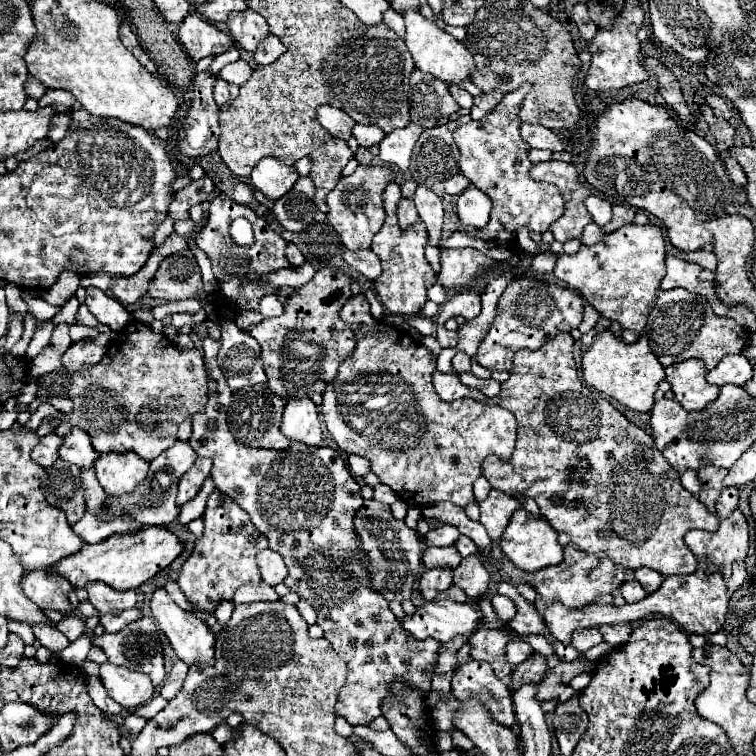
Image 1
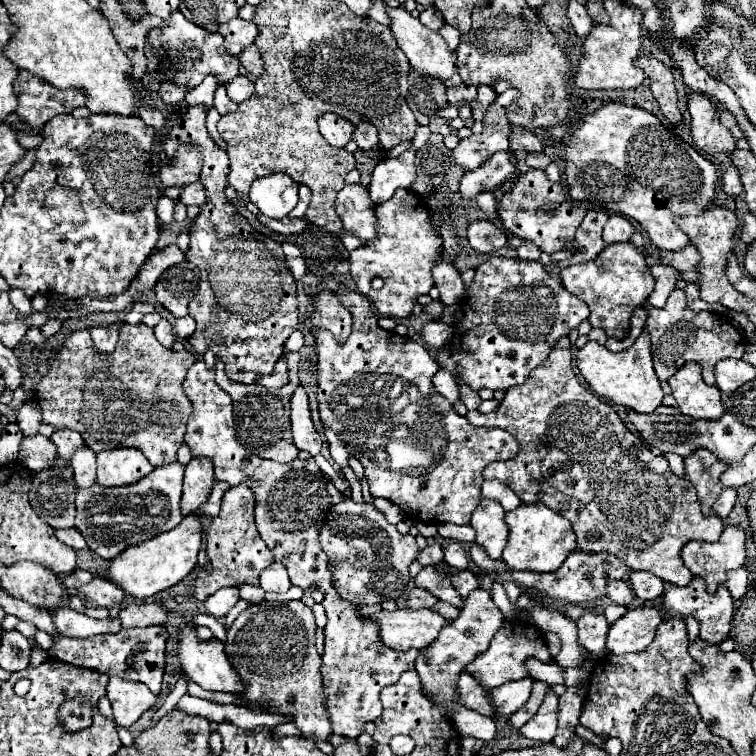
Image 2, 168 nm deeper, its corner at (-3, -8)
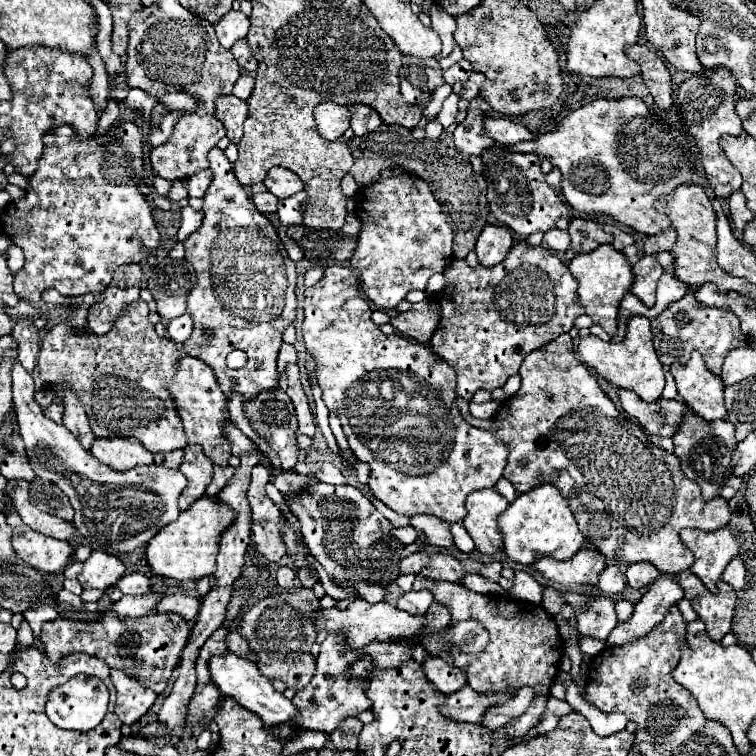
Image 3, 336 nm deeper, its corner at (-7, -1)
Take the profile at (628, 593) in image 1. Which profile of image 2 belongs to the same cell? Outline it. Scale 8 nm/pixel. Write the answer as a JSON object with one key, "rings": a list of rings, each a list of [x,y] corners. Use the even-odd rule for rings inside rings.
{"rings":[[[612,581],[612,583],[608,583],[606,597],[612,599],[614,603],[618,603],[618,605],[626,605],[626,607],[632,605],[632,601],[634,601],[632,589],[628,587],[626,581]]]}

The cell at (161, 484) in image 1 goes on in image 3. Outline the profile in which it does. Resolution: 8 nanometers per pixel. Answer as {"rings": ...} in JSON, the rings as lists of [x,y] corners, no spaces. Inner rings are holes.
{"rings":[[[18,358],[12,360],[12,390],[20,434],[32,470],[36,476],[60,486],[60,490],[70,498],[70,504],[76,510],[74,526],[92,548],[110,554],[134,552],[136,548],[146,546],[152,536],[178,518],[178,498],[186,486],[186,476],[178,468],[150,464],[136,466],[128,472],[116,472],[100,464],[90,452],[84,452],[72,432],[44,416],[42,408],[34,400],[34,380],[22,368]]]}

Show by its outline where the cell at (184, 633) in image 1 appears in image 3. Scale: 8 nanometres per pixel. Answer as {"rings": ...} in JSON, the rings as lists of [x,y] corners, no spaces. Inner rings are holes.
{"rings":[[[224,650],[224,654],[220,656],[212,656],[210,662],[208,662],[208,670],[210,670],[210,678],[212,682],[216,684],[216,688],[224,694],[224,696],[230,696],[234,698],[238,704],[242,704],[244,708],[248,708],[250,712],[256,712],[264,724],[272,726],[272,724],[290,724],[290,726],[298,726],[294,722],[294,716],[296,716],[296,708],[294,704],[280,692],[276,692],[272,688],[272,682],[268,678],[264,678],[256,664],[246,660],[246,658],[240,658],[238,654],[230,652],[230,650]]]}

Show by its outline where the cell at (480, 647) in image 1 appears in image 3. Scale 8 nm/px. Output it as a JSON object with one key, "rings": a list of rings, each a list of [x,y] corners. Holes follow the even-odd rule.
{"rings":[[[420,574],[414,580],[414,590],[422,590],[422,588],[430,590],[434,594],[436,602],[446,604],[450,608],[452,622],[478,618],[490,632],[490,644],[486,646],[484,652],[480,652],[480,654],[452,652],[454,664],[458,668],[464,668],[464,672],[468,674],[468,686],[472,690],[506,692],[512,688],[520,688],[524,684],[532,684],[532,688],[536,692],[536,700],[532,702],[532,708],[528,708],[528,712],[524,712],[524,716],[516,718],[512,724],[506,726],[506,732],[510,738],[526,736],[542,720],[542,714],[544,714],[546,702],[548,702],[550,684],[556,680],[558,664],[564,654],[564,642],[560,640],[554,618],[538,604],[528,604],[528,602],[516,600],[516,598],[504,598],[504,596],[496,598],[496,596],[478,594],[478,592],[468,590],[462,584],[430,580]]]}

